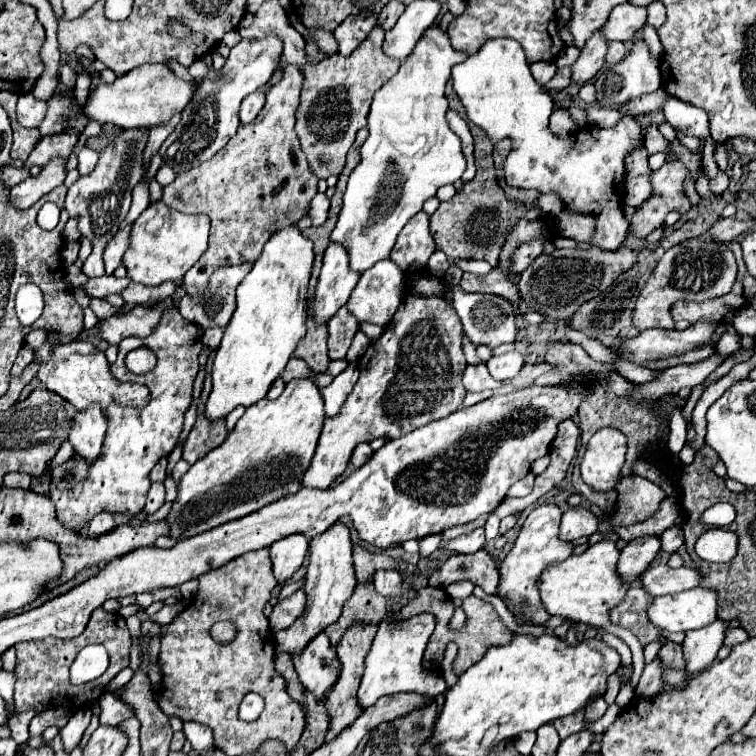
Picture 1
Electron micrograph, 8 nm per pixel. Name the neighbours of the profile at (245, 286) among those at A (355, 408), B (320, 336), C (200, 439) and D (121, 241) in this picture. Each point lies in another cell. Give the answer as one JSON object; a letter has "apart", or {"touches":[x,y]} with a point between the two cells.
{"A":"apart","B":{"touches":[303,336]},"C":{"touches":[209,417]},"D":"apart"}

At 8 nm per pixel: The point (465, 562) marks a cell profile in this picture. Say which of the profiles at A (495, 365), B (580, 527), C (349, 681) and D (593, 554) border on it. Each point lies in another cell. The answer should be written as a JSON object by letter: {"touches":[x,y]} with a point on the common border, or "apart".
{"A":"apart","B":"apart","C":"apart","D":"apart"}

